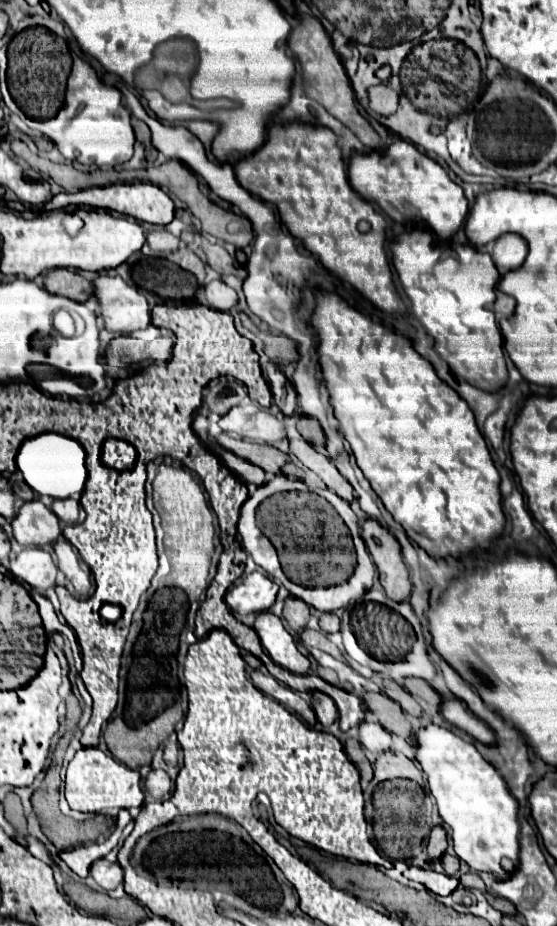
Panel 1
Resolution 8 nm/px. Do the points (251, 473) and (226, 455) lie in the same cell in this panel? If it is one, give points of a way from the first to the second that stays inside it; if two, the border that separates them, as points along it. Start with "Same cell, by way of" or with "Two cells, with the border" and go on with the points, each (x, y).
Same cell, by way of (238, 466)

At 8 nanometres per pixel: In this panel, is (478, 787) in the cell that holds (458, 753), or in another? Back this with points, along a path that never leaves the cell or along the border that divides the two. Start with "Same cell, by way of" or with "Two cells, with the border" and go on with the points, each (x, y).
Same cell, by way of (465, 772)

